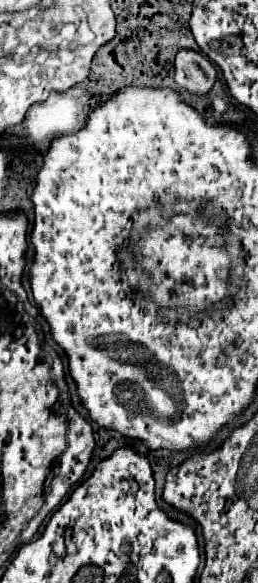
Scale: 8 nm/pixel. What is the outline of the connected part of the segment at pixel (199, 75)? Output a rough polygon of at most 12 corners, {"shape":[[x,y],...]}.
{"shape":[[181,49],[175,57],[175,83],[205,95],[215,83],[211,61]]}

